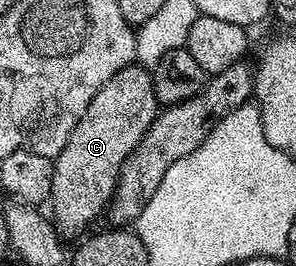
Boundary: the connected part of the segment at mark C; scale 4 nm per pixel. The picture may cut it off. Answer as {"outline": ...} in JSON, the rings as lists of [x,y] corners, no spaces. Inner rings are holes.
{"outline":[[[137,62],[118,70],[118,74],[114,74],[114,78],[110,78],[110,82],[106,82],[106,86],[102,86],[102,90],[98,90],[98,94],[94,94],[94,98],[90,98],[90,106],[86,106],[86,114],[82,114],[82,118],[78,118],[78,126],[74,126],[74,130],[70,130],[70,138],[66,142],[66,146],[62,146],[62,150],[52,162],[54,182],[50,197],[50,205],[52,204],[50,219],[61,237],[76,236],[79,232],[84,231],[87,233],[92,219],[99,212],[101,215],[107,209],[108,201],[116,193],[116,183],[120,172],[124,169],[126,158],[135,150],[138,142],[142,142],[146,130],[150,130],[157,111],[158,105],[154,94],[152,73],[147,67]]]}

